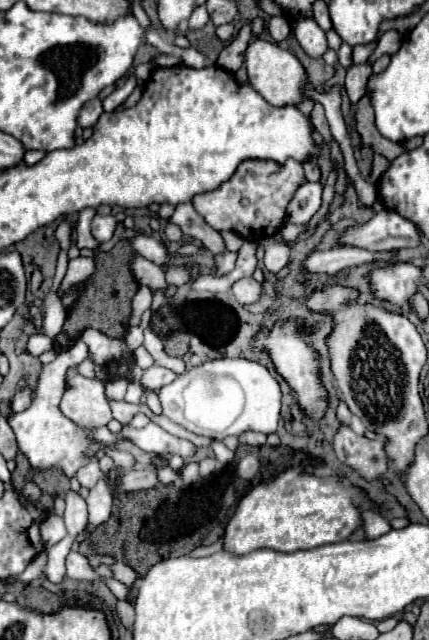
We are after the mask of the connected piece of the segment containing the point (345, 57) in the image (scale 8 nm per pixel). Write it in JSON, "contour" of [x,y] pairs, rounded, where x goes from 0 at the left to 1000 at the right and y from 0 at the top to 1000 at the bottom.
{"contour":[[[795,69],[786,88],[790,88],[790,100],[800,106],[818,106],[823,103],[823,75],[814,69]]]}

